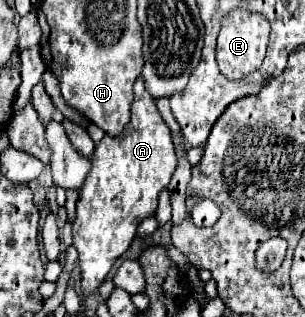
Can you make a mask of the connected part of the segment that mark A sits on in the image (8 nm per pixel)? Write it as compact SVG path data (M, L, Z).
M144 79L134 83L132 119L120 137L104 135L94 147L92 167L80 189L78 217L72 227L74 247L78 249L78 267L82 269L82 293L98 291L114 261L130 247L136 227L142 219L156 213L158 193L168 187L176 155L170 139L170 129L156 109L156 99L146 91Z

